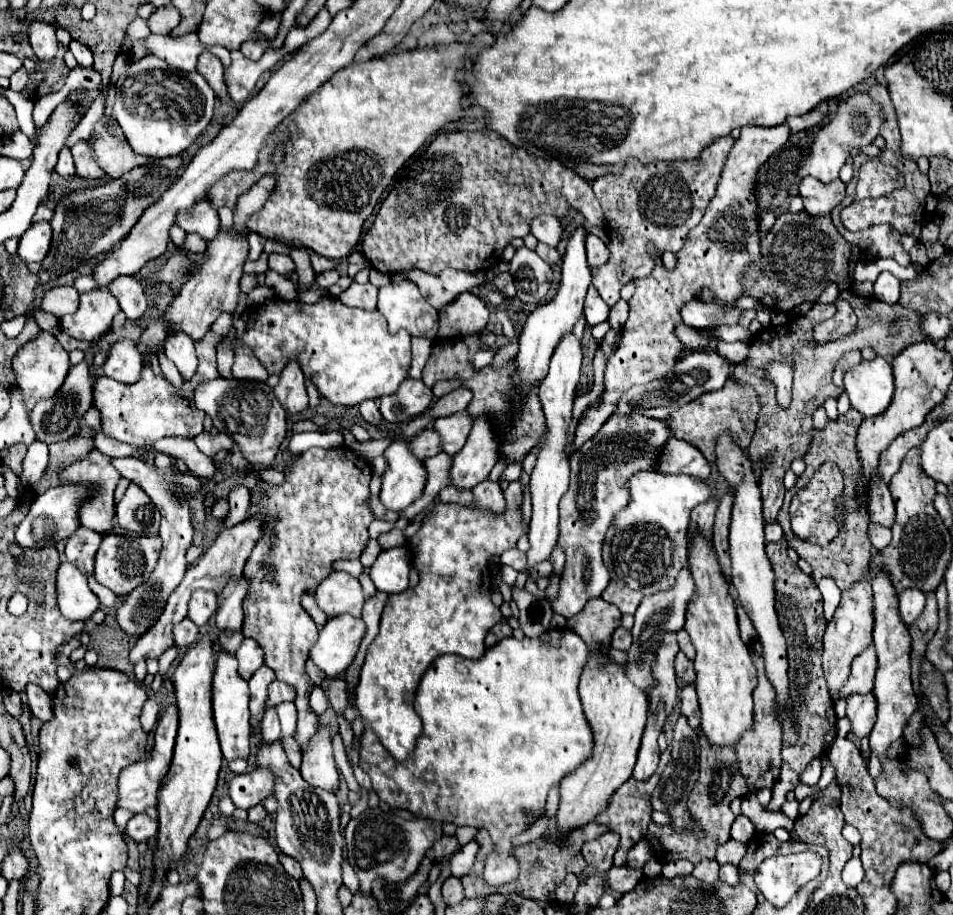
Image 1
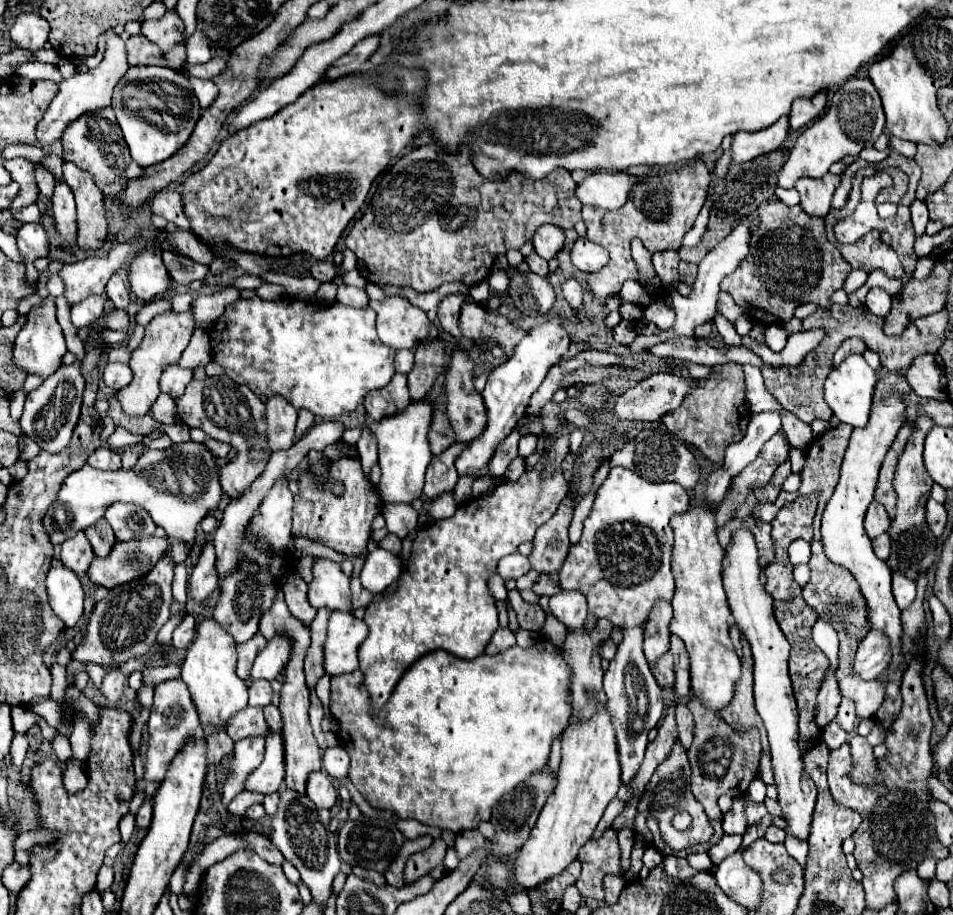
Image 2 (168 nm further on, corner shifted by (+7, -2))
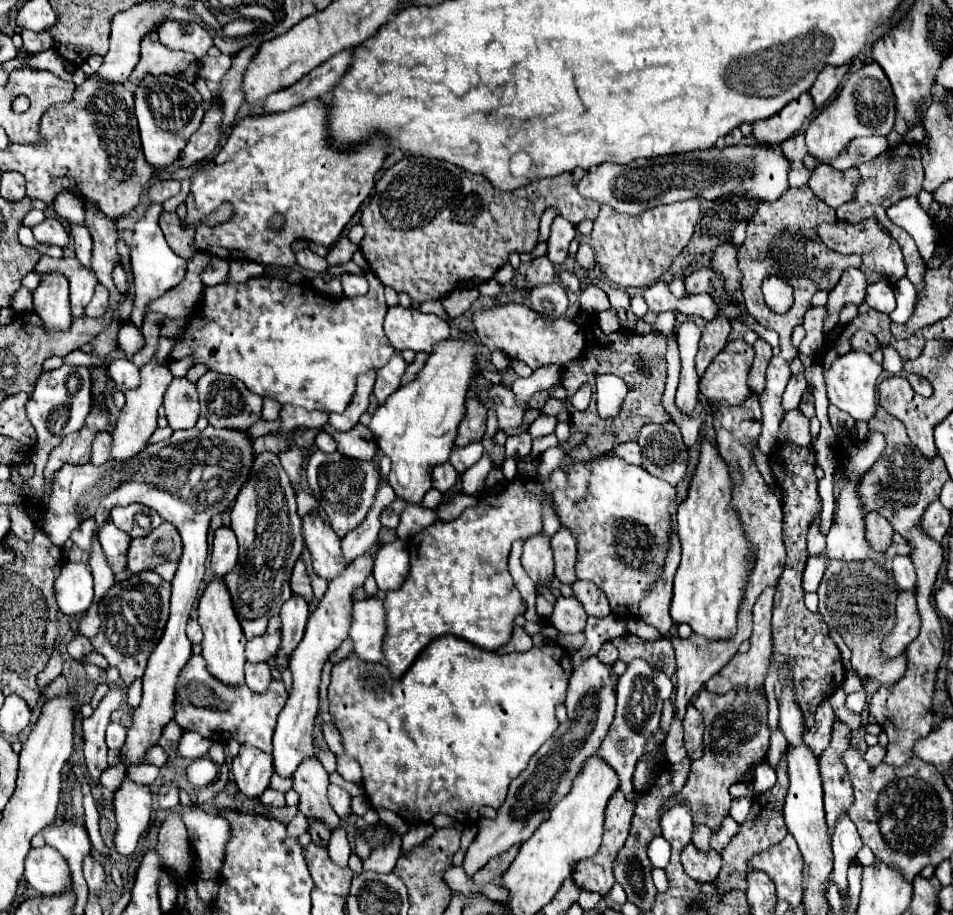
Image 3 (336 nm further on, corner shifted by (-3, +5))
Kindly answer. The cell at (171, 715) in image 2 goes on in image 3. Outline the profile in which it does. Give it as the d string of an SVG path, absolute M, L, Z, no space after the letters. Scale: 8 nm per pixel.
M192 656L188 660L188 664L184 666L184 670L180 672L180 680L176 686L176 716L174 720L190 732L198 732L204 738L212 738L214 742L222 742L226 744L228 740L238 740L240 744L252 744L256 748L260 748L262 752L272 752L272 734L276 730L276 718L280 714L280 710L284 708L286 702L286 688L282 680L272 680L268 690L264 694L256 694L252 692L246 684L242 686L226 686L224 682L218 682L216 678L212 678L212 674L206 668L206 662L202 656Z

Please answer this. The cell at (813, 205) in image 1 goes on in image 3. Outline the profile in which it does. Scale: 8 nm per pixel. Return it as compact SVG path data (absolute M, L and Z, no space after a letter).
M818 164L814 168L808 184L820 200L824 200L832 208L838 208L844 202L854 200L856 188L860 184L860 172L858 172L858 168L850 168L840 174L838 170L834 170L828 164Z

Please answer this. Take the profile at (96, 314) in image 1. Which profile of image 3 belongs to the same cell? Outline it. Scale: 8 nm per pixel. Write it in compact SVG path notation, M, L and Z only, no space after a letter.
M96 284L94 290L94 298L92 302L86 306L86 316L90 318L98 318L100 314L104 314L108 308L108 290L102 284Z

